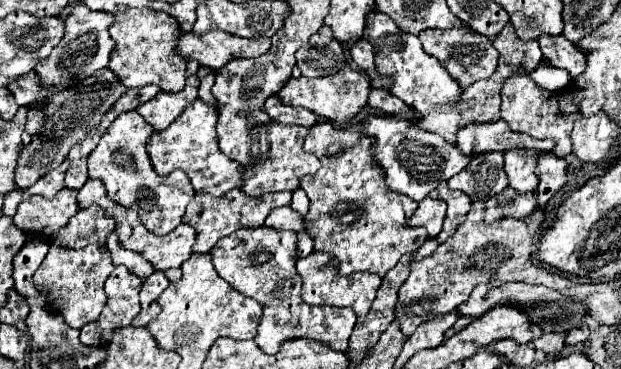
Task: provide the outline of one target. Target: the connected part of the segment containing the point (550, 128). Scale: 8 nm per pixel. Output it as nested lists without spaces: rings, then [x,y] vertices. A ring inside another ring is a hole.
[[[515,72],[511,74],[501,90],[501,118],[509,124],[511,130],[515,132],[525,132],[529,136],[535,138],[555,138],[557,140],[557,148],[551,152],[555,156],[567,156],[571,154],[571,130],[573,130],[573,122],[577,120],[577,114],[571,116],[559,116],[559,108],[557,108],[557,94],[549,92],[541,86],[535,84],[535,80],[531,78],[531,72]]]

